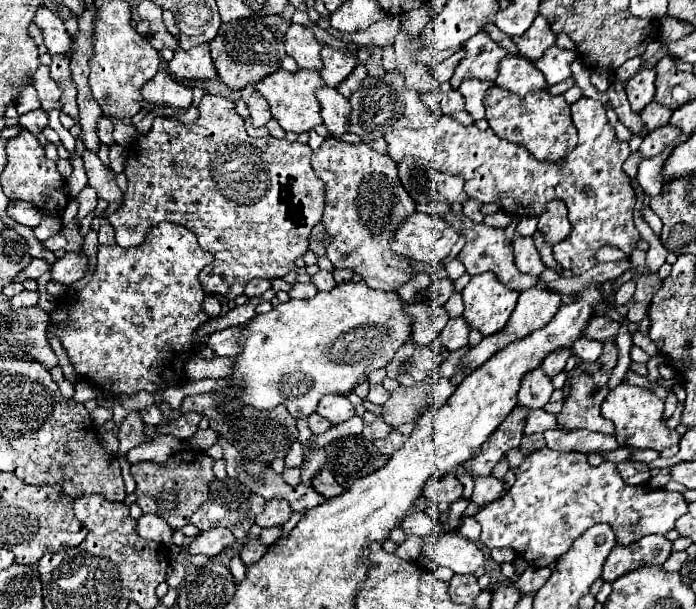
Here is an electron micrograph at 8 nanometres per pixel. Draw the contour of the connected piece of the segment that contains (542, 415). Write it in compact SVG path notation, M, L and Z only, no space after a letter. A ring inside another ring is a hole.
M530 410L528 414L528 426L524 426L526 434L536 434L536 432L546 432L558 428L556 414L548 414L544 410Z

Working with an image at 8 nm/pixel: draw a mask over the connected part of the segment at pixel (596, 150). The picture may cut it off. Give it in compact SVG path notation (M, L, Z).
M580 98L578 102L572 104L572 122L578 130L578 146L566 158L562 158L558 162L542 162L542 160L534 158L524 146L518 146L508 140L498 138L490 128L478 130L476 124L464 126L464 124L458 124L452 116L442 116L436 122L436 126L432 126L432 128L394 130L394 132L386 134L384 140L388 142L388 156L394 162L400 162L404 156L424 158L424 160L432 162L432 166L436 166L438 170L444 170L444 172L464 178L466 194L470 194L470 198L476 198L482 204L494 202L500 208L504 208L504 212L512 214L512 216L540 216L544 210L544 204L548 200L552 200L552 198L564 200L570 210L572 234L568 238L564 238L564 242L560 240L554 244L554 258L558 260L558 264L562 268L568 268L574 274L582 274L596 264L596 252L606 244L620 248L624 252L624 258L628 260L632 250L640 242L640 234L632 222L636 192L630 186L630 178L622 170L624 160L632 152L628 148L628 142L618 142L618 138L614 134L614 126L608 124L606 104L600 100L592 100L592 98Z

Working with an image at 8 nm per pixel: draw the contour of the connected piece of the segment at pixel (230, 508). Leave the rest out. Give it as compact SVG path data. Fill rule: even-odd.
M226 478L226 480L214 480L212 486L210 486L212 494L208 498L208 502L204 502L204 506L200 506L194 516L192 516L192 524L198 528L198 530L210 530L210 528L228 528L238 540L246 538L248 536L248 530L252 526L252 522L256 520L256 516L264 510L264 504L266 500L258 494L252 494L252 492L246 492L246 484L242 484L240 480L234 480L234 478Z

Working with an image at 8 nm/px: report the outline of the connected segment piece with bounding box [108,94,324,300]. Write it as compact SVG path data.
M206 94L200 102L200 116L190 126L174 118L156 116L150 132L136 136L128 146L124 168L128 190L124 204L108 216L116 232L116 244L124 248L138 246L148 230L164 220L182 224L196 234L198 244L206 252L214 254L214 262L200 272L204 290L234 300L252 278L282 278L286 272L296 270L296 258L306 254L310 230L322 220L324 210L324 182L312 170L310 156L312 148L308 144L276 140L272 136L248 136L244 120L234 110L234 102L224 96Z

